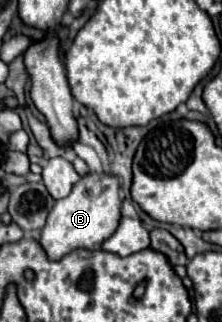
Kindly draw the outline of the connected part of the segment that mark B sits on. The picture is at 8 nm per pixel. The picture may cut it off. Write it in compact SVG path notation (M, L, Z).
M89 173L81 177L73 191L65 197L55 201L53 209L49 211L47 223L41 229L39 245L47 253L51 261L59 261L73 249L97 249L105 237L111 237L121 219L121 199L119 199L119 181L107 173Z

